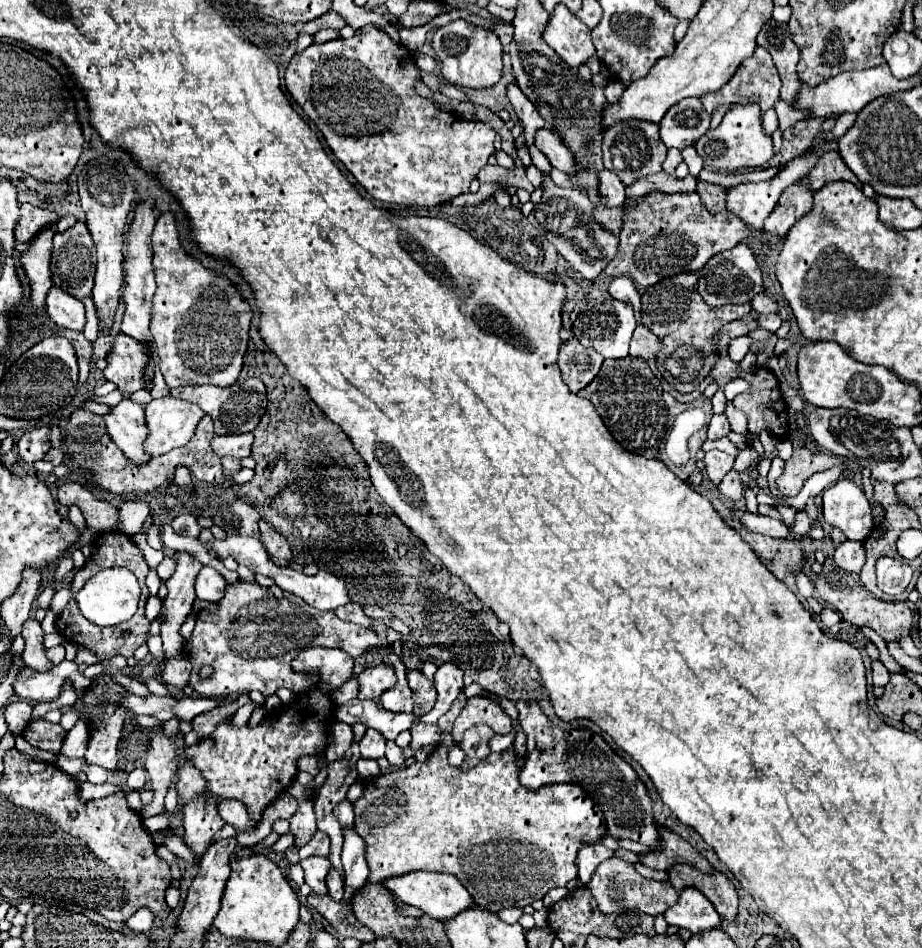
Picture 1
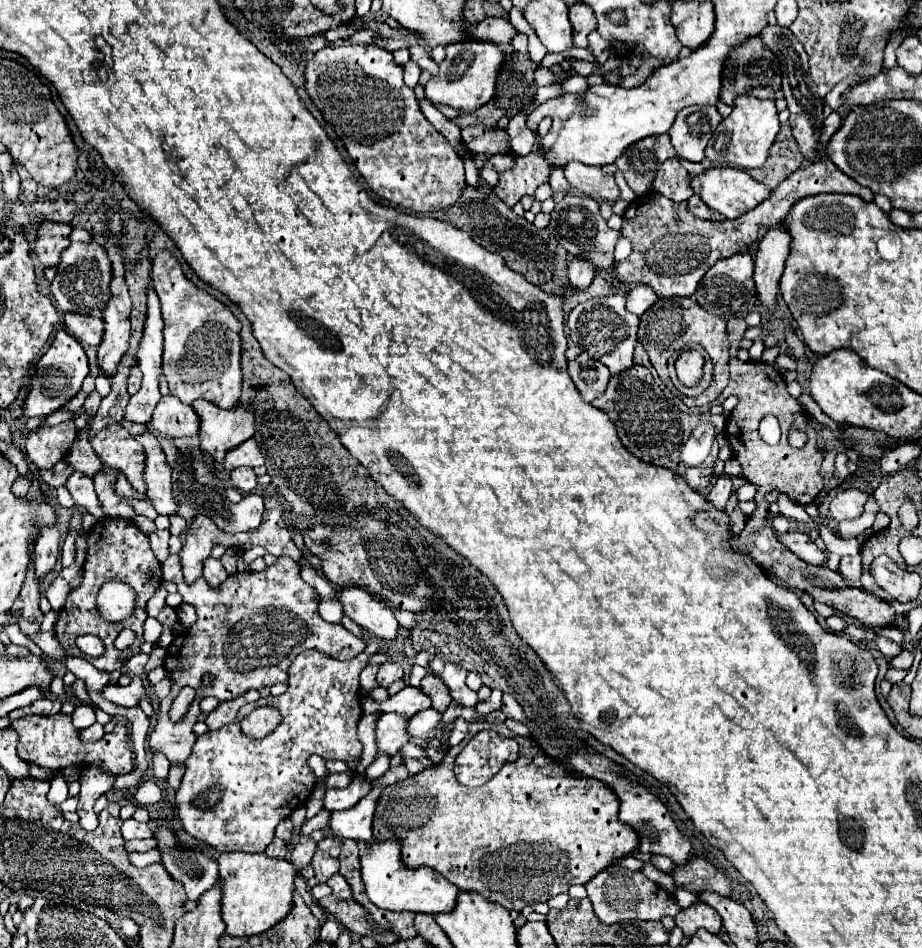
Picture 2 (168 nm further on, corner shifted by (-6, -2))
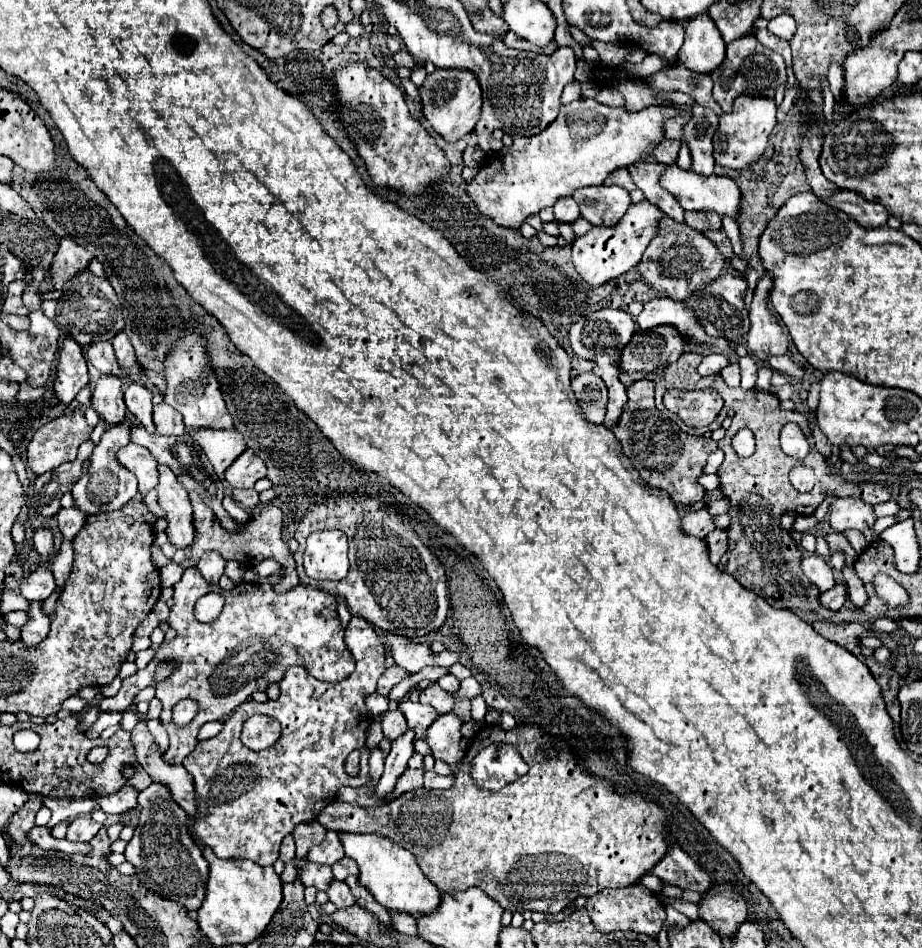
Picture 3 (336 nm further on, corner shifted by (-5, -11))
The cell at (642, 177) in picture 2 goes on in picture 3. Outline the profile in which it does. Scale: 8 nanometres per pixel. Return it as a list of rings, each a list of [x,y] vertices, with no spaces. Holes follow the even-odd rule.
[[[664,139],[658,149],[654,149],[654,161],[658,163],[666,163],[666,165],[674,165],[676,157],[678,157],[678,149],[680,149],[680,141],[678,139]]]

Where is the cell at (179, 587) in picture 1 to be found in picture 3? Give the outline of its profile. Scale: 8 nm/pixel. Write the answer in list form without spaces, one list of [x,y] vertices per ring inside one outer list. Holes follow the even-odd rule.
[[[190,493],[190,501],[192,501],[192,509],[194,509],[194,527],[196,527],[196,539],[194,539],[194,545],[190,547],[190,559],[192,559],[192,565],[198,565],[200,557],[206,553],[206,551],[218,551],[224,559],[232,559],[232,561],[238,561],[242,565],[250,563],[250,567],[258,565],[260,561],[264,559],[274,559],[278,561],[284,569],[286,569],[286,576],[283,580],[274,585],[274,589],[277,593],[283,593],[288,591],[290,587],[298,585],[298,573],[296,573],[296,561],[294,561],[294,555],[292,551],[288,549],[288,545],[284,543],[282,539],[282,529],[284,529],[284,513],[280,507],[276,507],[273,504],[266,504],[263,506],[260,513],[252,515],[250,523],[246,525],[246,529],[242,533],[228,533],[220,527],[218,519],[214,517],[212,509],[208,505],[202,503],[202,499],[198,497],[198,493]]]

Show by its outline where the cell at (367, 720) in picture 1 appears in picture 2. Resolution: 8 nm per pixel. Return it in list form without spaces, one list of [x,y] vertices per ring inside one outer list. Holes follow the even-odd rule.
[[[429,708],[429,710],[423,710],[423,712],[417,712],[411,720],[409,720],[409,732],[411,732],[411,736],[421,736],[421,738],[435,738],[437,734],[437,726],[439,726],[439,722],[441,722],[441,718],[443,718],[443,714],[441,712],[437,712],[437,710],[433,710],[433,708]]]

